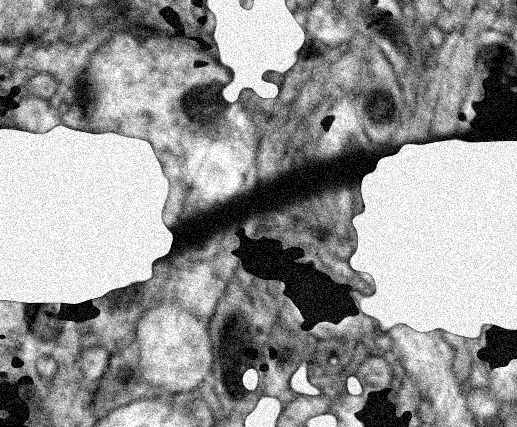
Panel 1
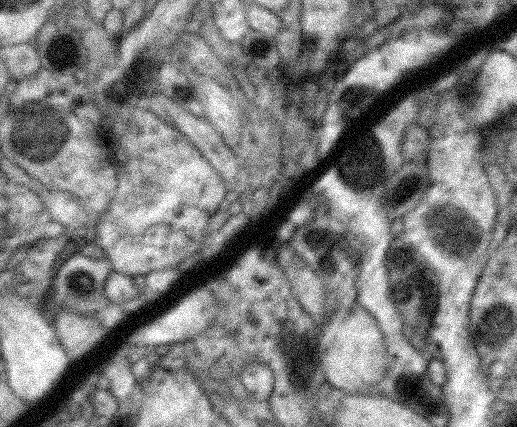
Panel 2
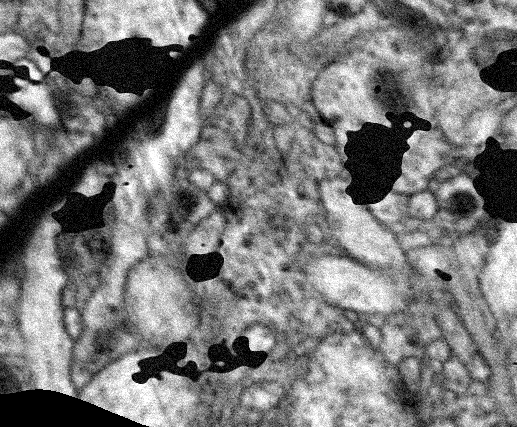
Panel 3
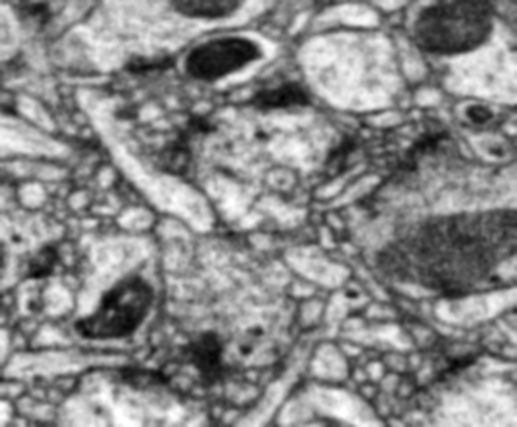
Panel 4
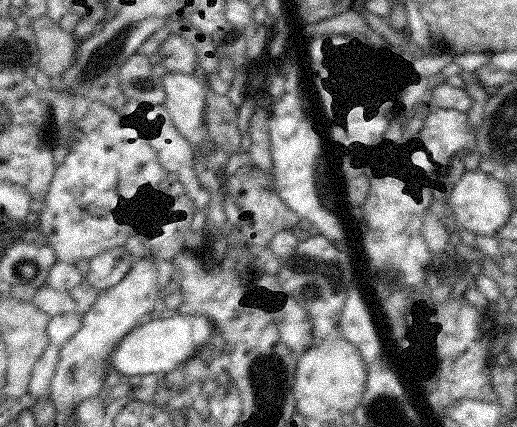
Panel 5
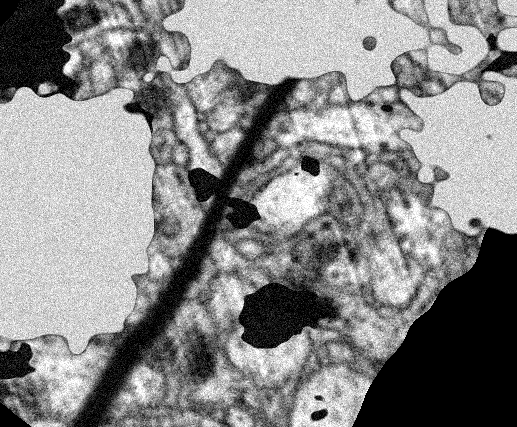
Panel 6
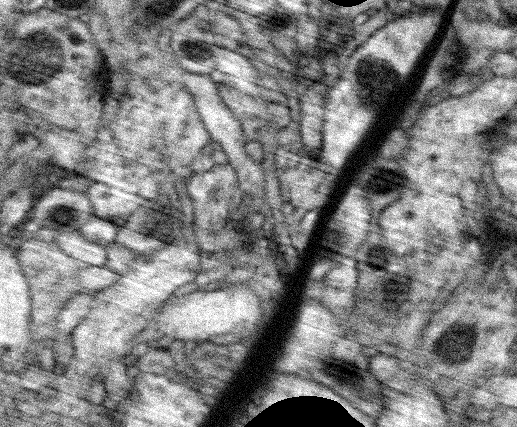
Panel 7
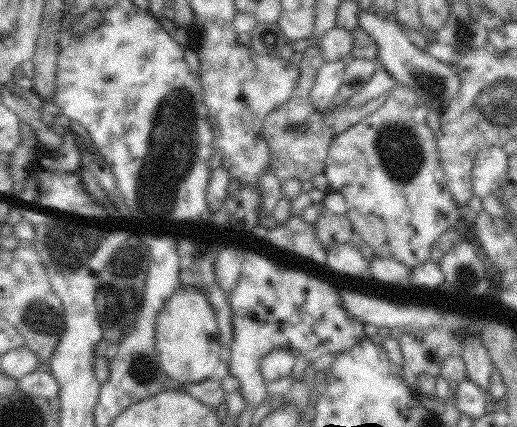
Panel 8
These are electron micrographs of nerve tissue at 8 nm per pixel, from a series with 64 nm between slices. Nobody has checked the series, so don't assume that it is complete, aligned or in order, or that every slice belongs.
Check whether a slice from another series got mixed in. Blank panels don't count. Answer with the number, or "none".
4

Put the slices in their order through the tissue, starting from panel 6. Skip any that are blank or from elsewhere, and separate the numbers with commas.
6, 1, 7, 5, 2, 3, 8

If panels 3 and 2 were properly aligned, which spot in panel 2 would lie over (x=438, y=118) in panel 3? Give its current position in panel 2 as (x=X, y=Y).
(x=105, y=202)

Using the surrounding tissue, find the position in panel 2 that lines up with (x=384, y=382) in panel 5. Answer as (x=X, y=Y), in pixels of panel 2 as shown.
(x=410, y=358)

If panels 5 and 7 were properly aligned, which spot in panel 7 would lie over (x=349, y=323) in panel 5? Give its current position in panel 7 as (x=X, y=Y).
(x=327, y=289)

